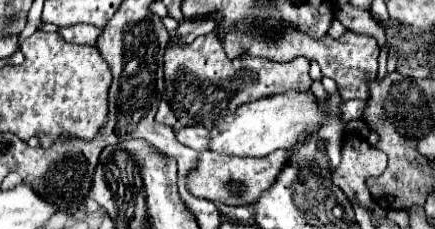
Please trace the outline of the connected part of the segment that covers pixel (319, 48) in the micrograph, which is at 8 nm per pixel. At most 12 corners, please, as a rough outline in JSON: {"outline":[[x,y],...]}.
{"outline":[[241,18],[227,58],[315,60],[341,98],[367,100],[379,44],[347,30],[309,34],[275,18]]}

